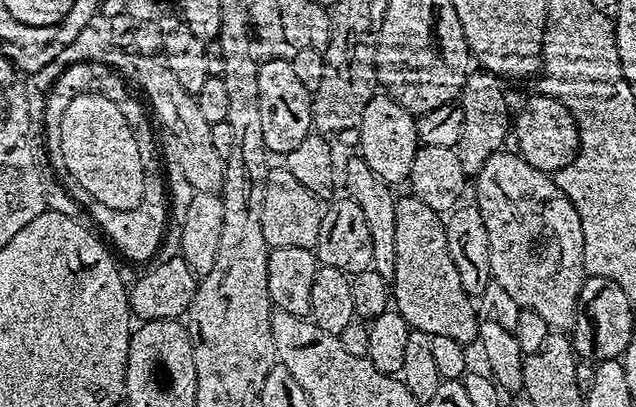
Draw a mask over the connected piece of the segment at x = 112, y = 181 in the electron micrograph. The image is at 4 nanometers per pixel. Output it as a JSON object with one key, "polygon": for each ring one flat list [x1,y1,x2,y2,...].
{"polygon":[[95,91,80,93,66,107,66,115,62,115,60,124,60,148,58,156,64,160,63,168,77,185,82,186,85,193,94,195,98,203,106,203,106,207,114,207,118,211,130,211,144,202,144,168,138,155,138,143,132,134,128,120,106,99]]}

